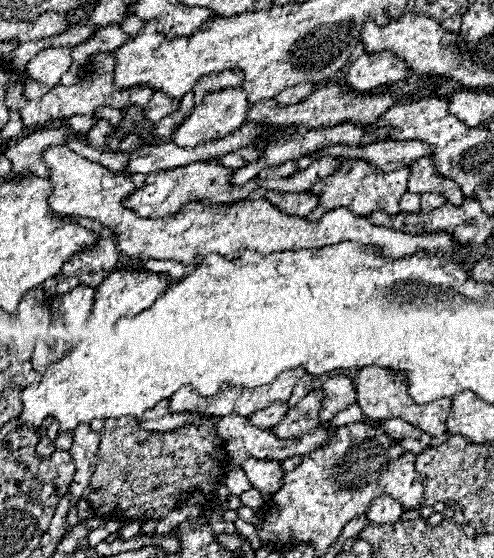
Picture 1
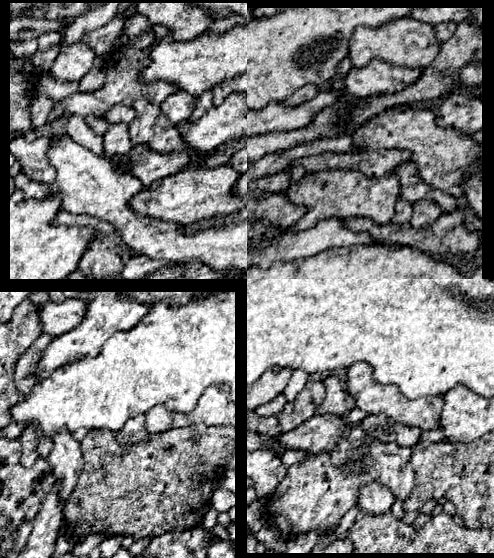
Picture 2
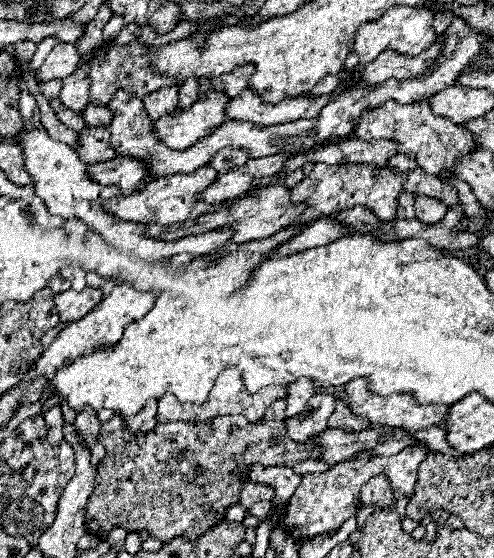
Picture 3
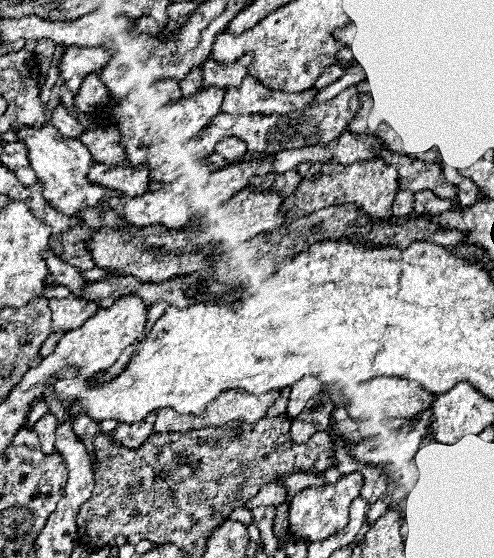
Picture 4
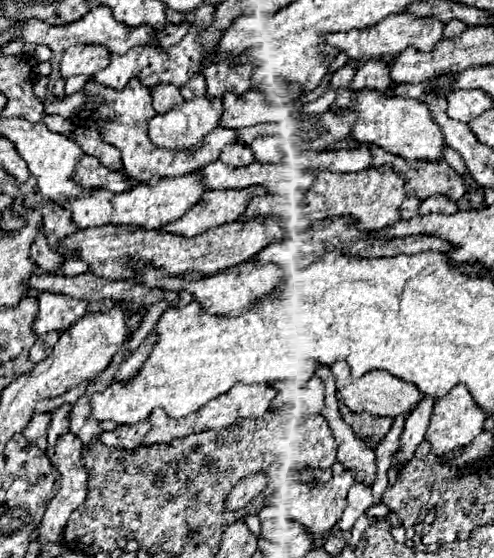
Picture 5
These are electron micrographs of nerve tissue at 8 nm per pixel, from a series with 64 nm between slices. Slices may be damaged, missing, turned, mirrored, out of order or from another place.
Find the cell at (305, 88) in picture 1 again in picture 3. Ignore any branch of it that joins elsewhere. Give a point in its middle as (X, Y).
(329, 83)

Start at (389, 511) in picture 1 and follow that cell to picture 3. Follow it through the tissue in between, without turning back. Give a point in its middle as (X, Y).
(377, 492)

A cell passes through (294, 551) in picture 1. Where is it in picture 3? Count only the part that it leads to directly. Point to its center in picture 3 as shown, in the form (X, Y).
(311, 553)

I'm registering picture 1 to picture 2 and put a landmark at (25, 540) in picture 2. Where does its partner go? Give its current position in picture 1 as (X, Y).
(43, 527)

